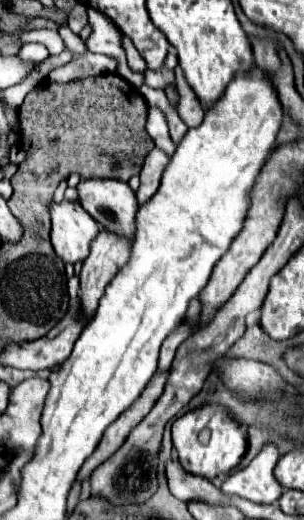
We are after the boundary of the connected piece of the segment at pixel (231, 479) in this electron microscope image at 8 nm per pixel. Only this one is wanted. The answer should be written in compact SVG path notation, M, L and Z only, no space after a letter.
M273 444L263 446L247 468L227 476L227 480L221 484L221 492L257 504L273 504L283 494L283 486L273 476L277 460L277 448Z

